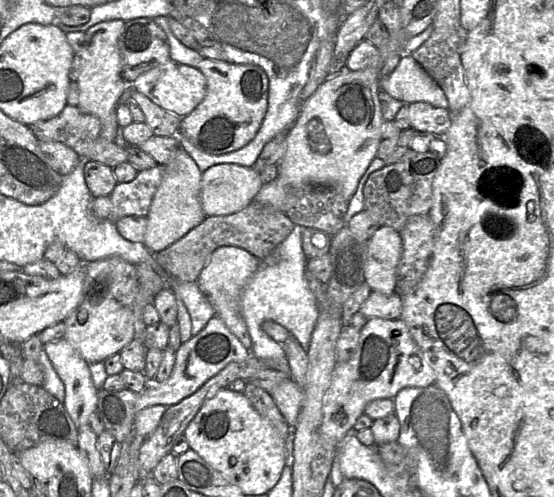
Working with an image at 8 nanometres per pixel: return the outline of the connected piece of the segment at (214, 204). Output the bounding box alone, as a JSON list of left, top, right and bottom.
[200,163,263,216]

